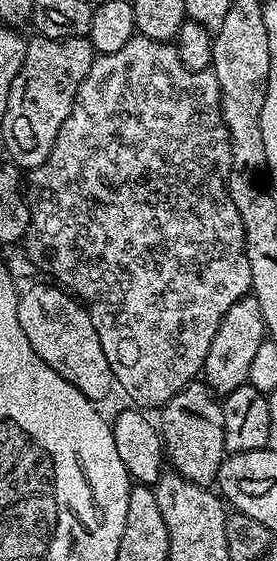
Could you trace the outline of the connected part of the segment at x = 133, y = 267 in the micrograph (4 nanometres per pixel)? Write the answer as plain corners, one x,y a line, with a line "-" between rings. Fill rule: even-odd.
135,36
124,44
124,48
95,57
92,68
88,68
88,76
84,76
76,92
72,112
68,120
64,120
52,144
52,152
48,152
48,160
25,175
24,193
30,205
30,227
24,239
28,256
43,275
51,274
57,285
81,300
89,310
92,328
96,328
96,336
100,336
115,383
120,390
122,386
135,407
161,408
176,396
176,392
195,381
203,373
208,348
212,348
212,340
216,336
216,328
220,328
220,320
224,320
224,312
228,312
236,300
251,293
252,268
246,255
246,229
226,187
231,164
230,133
224,124
220,84
213,69
192,72
184,68
177,45

